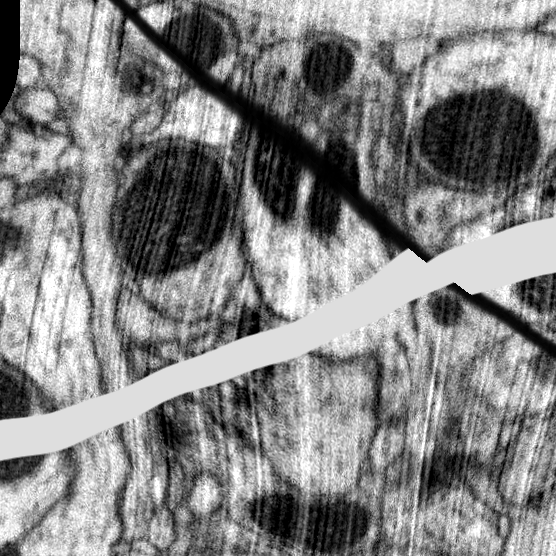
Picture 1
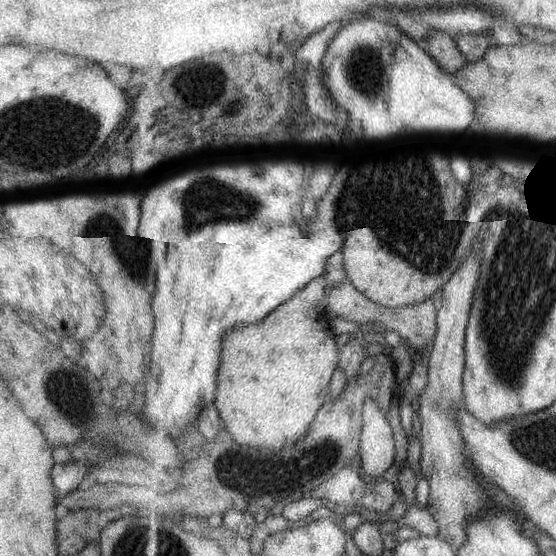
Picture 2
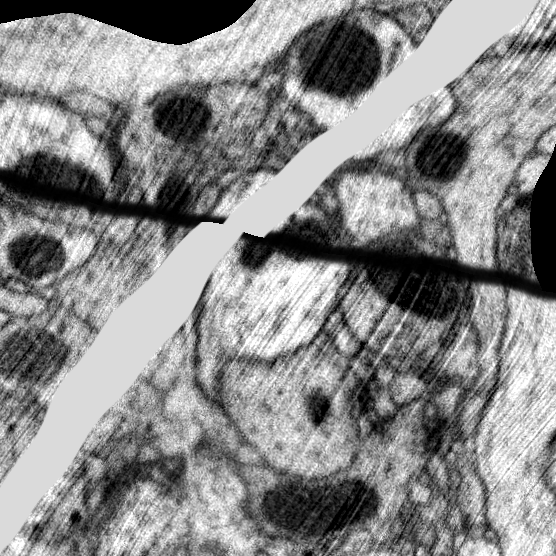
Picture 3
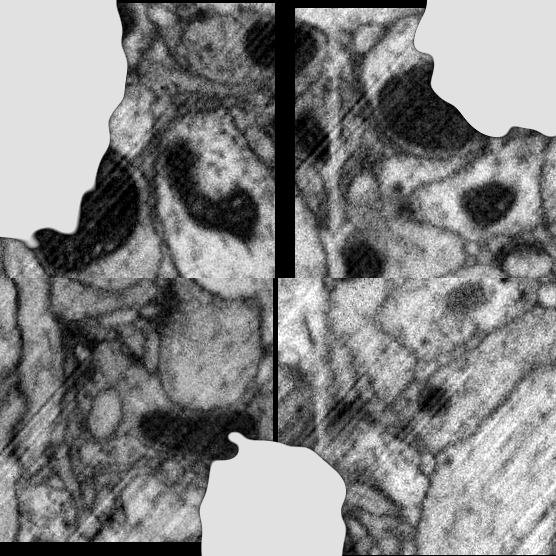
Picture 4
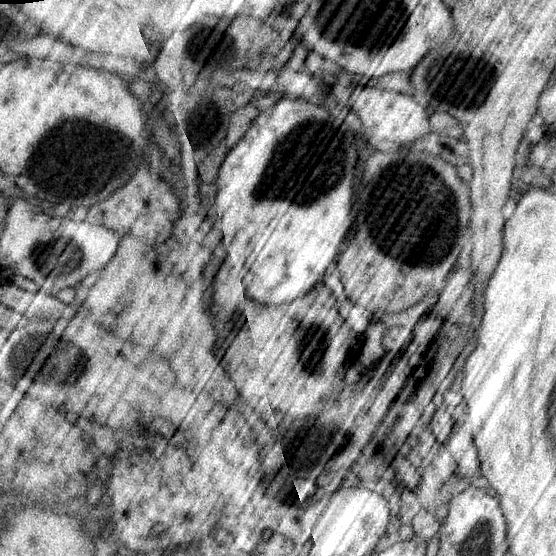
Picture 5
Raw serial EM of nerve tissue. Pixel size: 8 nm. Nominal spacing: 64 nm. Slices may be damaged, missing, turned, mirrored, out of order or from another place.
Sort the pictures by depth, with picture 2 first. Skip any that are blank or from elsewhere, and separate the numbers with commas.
2, 4, 1, 3, 5

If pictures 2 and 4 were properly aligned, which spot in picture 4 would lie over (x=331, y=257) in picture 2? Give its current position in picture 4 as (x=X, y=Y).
(x=170, y=252)

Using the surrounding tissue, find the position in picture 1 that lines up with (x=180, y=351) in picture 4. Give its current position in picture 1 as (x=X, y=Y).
(x=287, y=430)

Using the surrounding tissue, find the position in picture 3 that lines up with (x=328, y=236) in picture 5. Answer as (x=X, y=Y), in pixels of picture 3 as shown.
(x=330, y=282)

